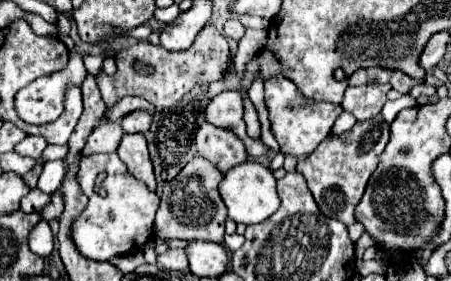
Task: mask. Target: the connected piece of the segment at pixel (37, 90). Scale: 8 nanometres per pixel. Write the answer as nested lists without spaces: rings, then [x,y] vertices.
[[[70,49],[68,67],[60,73],[40,77],[28,87],[20,89],[16,95],[16,113],[26,123],[46,123],[56,119],[62,113],[64,103],[64,89],[68,83],[80,85],[86,77],[86,67],[82,55],[76,49]]]

